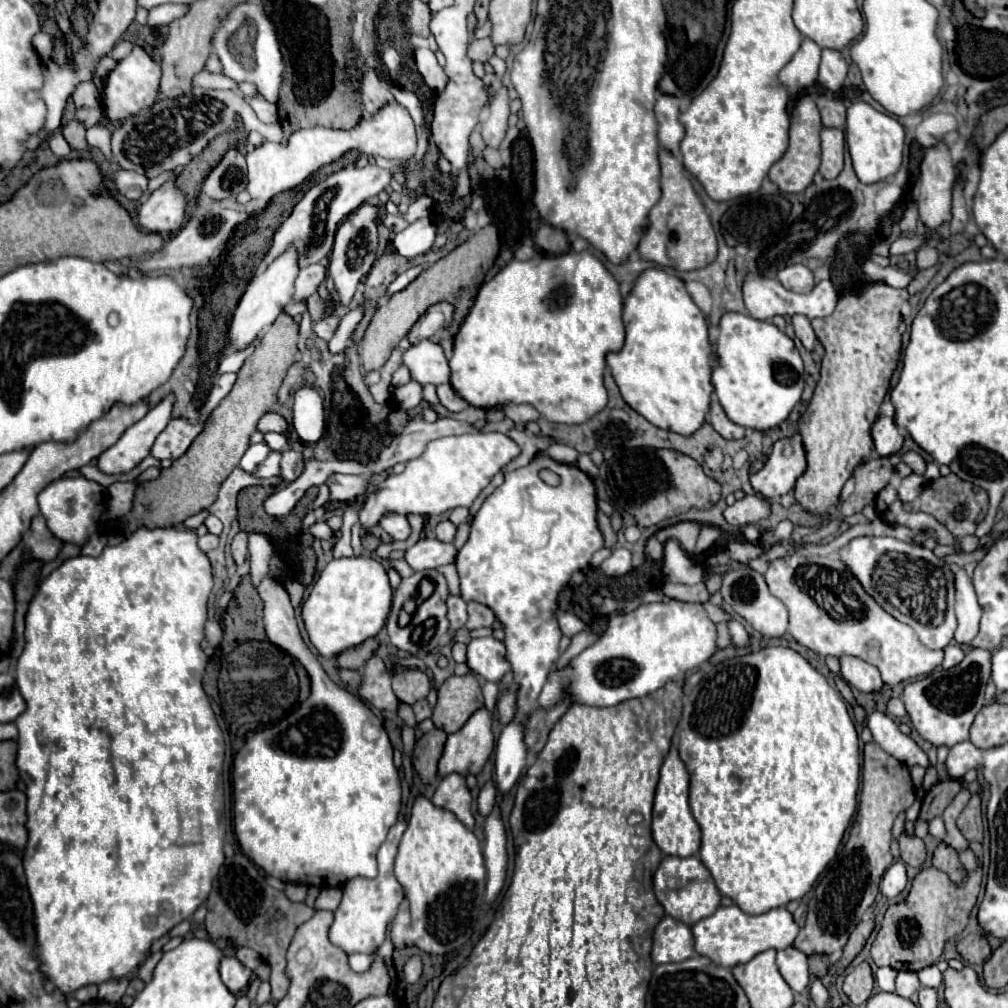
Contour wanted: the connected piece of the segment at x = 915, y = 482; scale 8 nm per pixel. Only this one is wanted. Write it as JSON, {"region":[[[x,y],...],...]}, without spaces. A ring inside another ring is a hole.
{"region":[[[908,475],[896,483],[896,489],[904,503],[912,503],[920,495],[920,491],[926,487],[926,483],[928,481],[922,475]]]}

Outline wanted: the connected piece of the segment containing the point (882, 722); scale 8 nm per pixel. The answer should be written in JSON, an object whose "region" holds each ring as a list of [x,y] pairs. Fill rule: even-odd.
{"region":[[[874,711],[874,715],[870,715],[866,719],[866,725],[870,727],[874,741],[892,757],[896,757],[898,761],[904,761],[908,767],[912,765],[922,765],[922,767],[930,767],[928,755],[904,733],[900,733],[898,725],[892,721],[892,717],[888,717],[882,711]]]}

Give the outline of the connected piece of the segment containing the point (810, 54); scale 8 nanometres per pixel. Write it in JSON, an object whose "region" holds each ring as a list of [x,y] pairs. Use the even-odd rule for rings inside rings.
{"region":[[[804,39],[792,61],[780,71],[780,81],[792,95],[800,93],[802,89],[810,87],[818,77],[818,65],[820,65],[820,53],[822,49],[812,41]]]}

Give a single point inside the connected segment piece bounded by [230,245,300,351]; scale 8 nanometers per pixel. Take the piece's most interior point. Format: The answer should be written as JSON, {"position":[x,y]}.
{"position":[267,294]}

